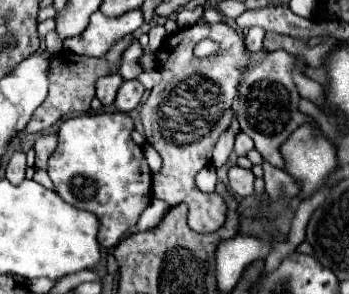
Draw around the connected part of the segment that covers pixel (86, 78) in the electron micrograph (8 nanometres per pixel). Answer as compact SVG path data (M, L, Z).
M133 36L121 38L121 42L117 42L117 46L113 46L113 50L109 50L109 54L105 54L105 58L89 58L89 56L79 56L79 54L73 54L73 52L65 52L65 50L59 52L49 64L49 94L43 100L43 104L33 112L33 116L31 116L29 124L27 124L27 130L23 130L23 132L25 134L37 134L37 132L53 126L63 116L89 112L91 100L95 98L95 82L97 82L97 78L109 76L109 74L119 70L121 56L123 56L125 48L131 42L133 42Z

